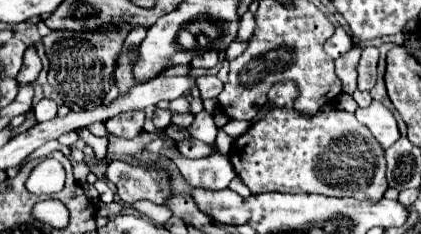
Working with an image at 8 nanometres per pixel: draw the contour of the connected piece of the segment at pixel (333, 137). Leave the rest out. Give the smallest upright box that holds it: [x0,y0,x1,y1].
[229,83,389,199]

